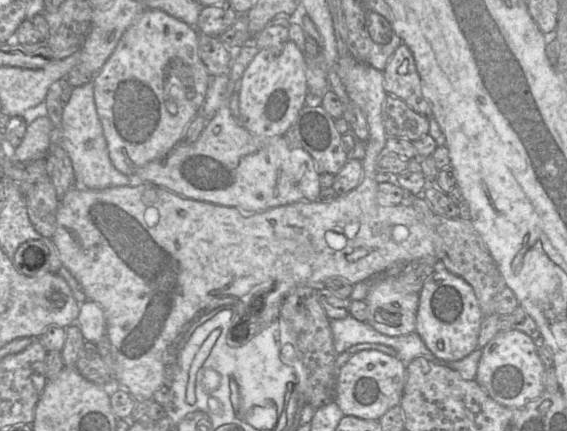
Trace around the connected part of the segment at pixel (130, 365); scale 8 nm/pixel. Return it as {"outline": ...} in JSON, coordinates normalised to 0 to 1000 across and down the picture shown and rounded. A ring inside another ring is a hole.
{"outline":[[[621,128],[596,132],[587,155],[623,241],[628,241],[642,262],[647,288],[651,318],[644,329],[646,357],[638,371],[638,418],[633,429],[612,450],[594,455],[584,469],[526,469],[503,478],[492,478],[466,492],[437,492],[429,485],[413,480],[395,480],[374,471],[353,469],[316,455],[295,439],[277,436],[277,457],[266,473],[256,473],[250,452],[266,432],[263,425],[233,422],[224,432],[192,434],[180,441],[159,441],[132,429],[104,464],[104,480],[99,499],[99,534],[90,552],[104,582],[106,601],[115,622],[127,636],[145,666],[155,696],[171,703],[183,722],[187,742],[187,777],[192,782],[203,807],[203,868],[201,884],[206,896],[219,900],[236,923],[240,933],[250,933],[270,926],[272,912],[289,891],[291,847],[287,821],[293,810],[321,782],[337,749],[351,733],[354,735],[367,717],[370,703],[395,687],[427,691],[436,684],[444,668],[469,654],[467,659],[485,661],[485,673],[474,687],[466,687],[474,717],[483,705],[499,703],[503,689],[527,664],[545,664],[552,668],[568,668],[584,645],[605,645],[621,661],[635,652],[658,645],[663,638],[675,638],[679,626],[695,610],[721,610],[748,596],[769,596],[764,561],[760,557],[760,534],[748,517],[748,506],[721,473],[709,469],[698,478],[672,478],[665,469],[663,450],[667,422],[663,420],[663,378],[679,341],[683,313],[675,285],[675,244],[684,220],[677,206],[675,165],[631,142]],[[713,522],[721,545],[709,559],[698,559],[690,550],[695,524]],[[578,538],[594,538],[607,543],[612,552],[610,571],[601,580],[587,580],[575,561],[573,543]]]}

